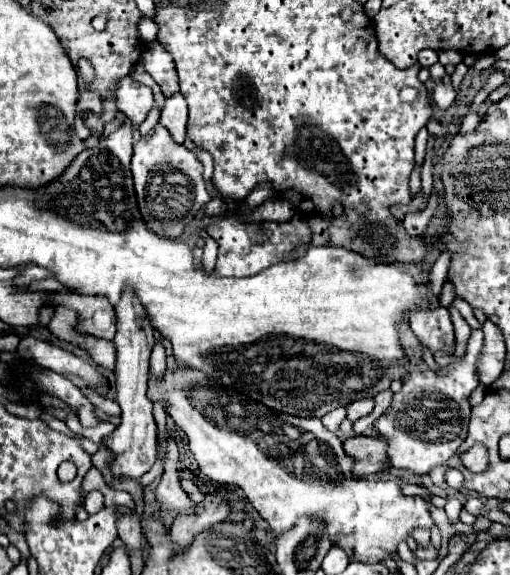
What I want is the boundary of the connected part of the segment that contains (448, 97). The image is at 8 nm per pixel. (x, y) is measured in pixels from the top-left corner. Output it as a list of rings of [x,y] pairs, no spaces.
[[[437,83],[435,89],[431,91],[431,101],[433,101],[439,109],[451,107],[453,101],[455,101],[455,91],[453,91],[453,87],[447,87],[447,85],[443,85],[443,83]]]

